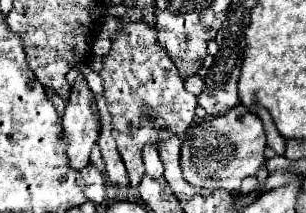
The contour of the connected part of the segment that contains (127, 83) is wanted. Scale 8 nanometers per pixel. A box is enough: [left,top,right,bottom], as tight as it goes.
[100,21,198,187]

